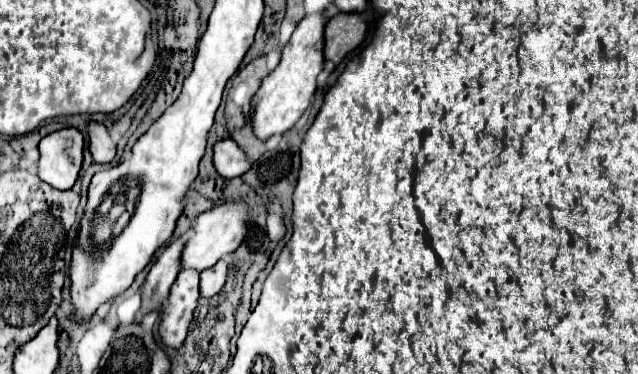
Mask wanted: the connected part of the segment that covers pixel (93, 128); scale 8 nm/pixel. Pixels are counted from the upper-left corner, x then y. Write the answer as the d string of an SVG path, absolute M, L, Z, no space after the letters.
M88 122L88 138L90 138L90 154L94 162L108 164L116 156L116 144L112 142L108 128L98 122Z

